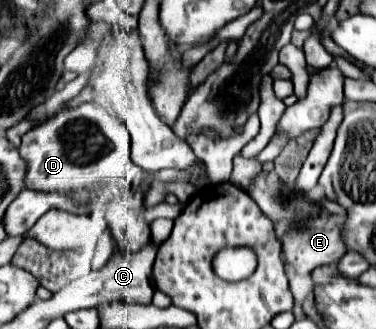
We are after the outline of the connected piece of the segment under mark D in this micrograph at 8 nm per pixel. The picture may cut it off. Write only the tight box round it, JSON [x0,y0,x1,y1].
[20,102,140,192]

